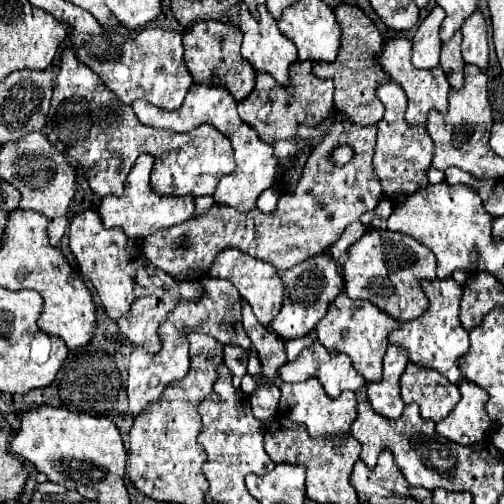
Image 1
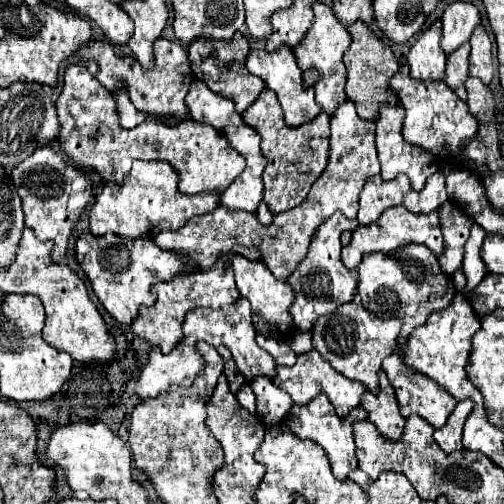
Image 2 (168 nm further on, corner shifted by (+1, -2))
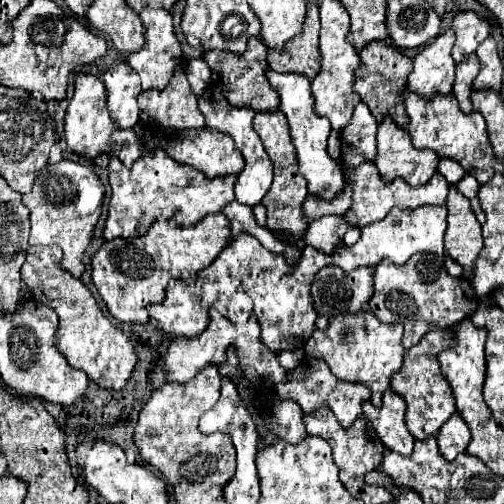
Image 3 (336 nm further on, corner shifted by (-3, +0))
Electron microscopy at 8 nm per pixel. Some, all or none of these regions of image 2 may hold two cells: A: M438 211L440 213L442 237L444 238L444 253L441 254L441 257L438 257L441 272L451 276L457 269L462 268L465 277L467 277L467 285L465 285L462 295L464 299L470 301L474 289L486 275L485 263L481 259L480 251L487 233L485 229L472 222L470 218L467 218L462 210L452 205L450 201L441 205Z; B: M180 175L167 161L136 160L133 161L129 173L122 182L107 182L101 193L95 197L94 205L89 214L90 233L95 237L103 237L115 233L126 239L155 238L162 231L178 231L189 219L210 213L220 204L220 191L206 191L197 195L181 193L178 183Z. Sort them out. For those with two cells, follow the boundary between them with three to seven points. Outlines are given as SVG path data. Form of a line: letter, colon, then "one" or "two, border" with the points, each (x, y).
A: two, border (472, 222), (463, 248), (462, 267)
B: one

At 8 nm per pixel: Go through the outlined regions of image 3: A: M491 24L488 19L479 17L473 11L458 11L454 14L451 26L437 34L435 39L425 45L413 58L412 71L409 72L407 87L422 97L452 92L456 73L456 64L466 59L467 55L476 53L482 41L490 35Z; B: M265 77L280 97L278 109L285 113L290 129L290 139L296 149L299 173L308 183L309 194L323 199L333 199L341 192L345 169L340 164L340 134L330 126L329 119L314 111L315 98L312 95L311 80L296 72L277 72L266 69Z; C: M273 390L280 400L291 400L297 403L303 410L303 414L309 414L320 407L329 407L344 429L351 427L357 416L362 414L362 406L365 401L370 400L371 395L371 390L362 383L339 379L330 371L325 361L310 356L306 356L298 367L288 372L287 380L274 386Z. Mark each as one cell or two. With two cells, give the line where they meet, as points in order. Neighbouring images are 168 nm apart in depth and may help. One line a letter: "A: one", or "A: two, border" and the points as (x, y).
A: two, border (450, 26), (455, 35), (451, 56), (456, 63)
B: two, border (332, 130), (327, 137), (327, 153), (339, 162)
C: one

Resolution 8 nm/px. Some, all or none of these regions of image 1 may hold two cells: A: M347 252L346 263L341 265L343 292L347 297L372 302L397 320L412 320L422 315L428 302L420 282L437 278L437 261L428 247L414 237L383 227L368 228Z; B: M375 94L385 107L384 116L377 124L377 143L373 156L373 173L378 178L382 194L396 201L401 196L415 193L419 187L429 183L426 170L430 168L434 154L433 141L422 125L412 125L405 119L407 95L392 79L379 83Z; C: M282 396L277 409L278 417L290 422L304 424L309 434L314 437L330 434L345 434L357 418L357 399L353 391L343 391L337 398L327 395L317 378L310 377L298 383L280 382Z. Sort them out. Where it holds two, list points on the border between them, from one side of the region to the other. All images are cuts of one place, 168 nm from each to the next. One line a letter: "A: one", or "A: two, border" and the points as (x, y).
A: one
B: one
C: one

